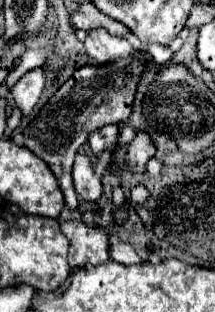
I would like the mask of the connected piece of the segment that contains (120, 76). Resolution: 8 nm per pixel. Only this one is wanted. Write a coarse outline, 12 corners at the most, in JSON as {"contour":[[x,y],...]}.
{"contour":[[147,50],[81,66],[27,124],[69,210],[75,152],[129,118]]}

